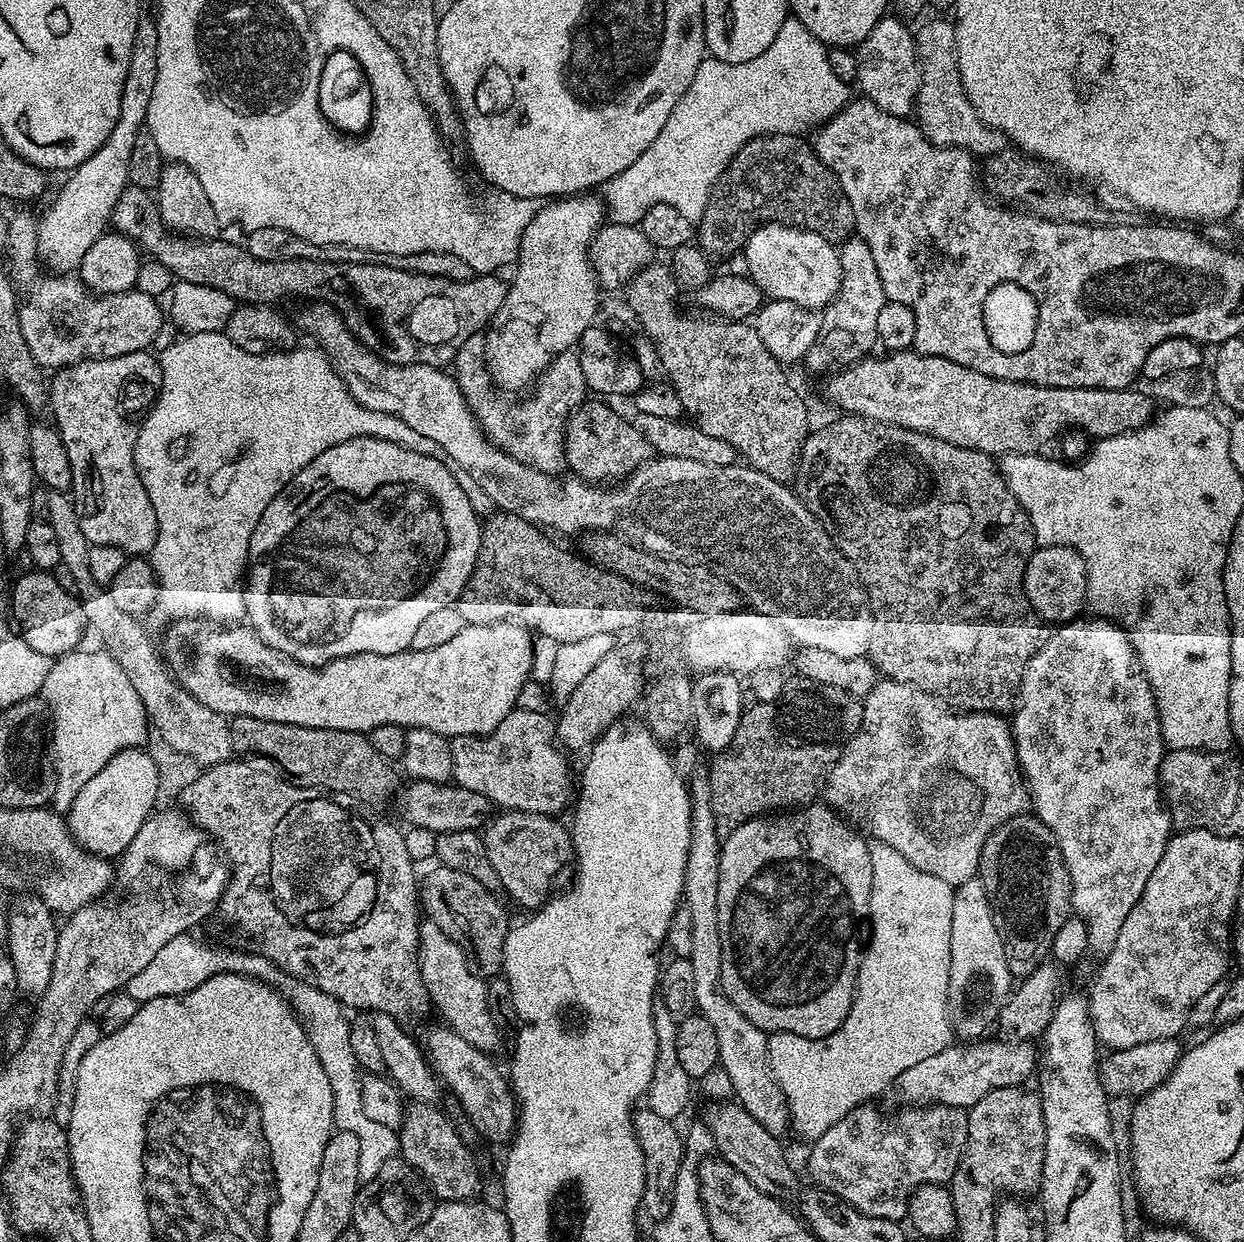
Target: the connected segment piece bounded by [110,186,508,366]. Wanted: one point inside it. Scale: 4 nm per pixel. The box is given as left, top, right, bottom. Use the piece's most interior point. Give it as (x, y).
(409, 318)

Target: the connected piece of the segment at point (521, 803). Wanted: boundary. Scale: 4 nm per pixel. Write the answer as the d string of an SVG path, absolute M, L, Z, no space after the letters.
M517 706L488 736L457 736L451 745L452 780L461 788L482 794L501 809L555 817L567 804L569 807L573 803L574 772L572 776L565 749L557 743L555 723L547 715Z

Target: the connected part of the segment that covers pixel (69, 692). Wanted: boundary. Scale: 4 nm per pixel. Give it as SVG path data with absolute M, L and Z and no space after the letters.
M77 650L67 652L66 655L53 659L50 674L46 674L46 682L44 683L44 691L42 693L44 701L48 704L48 708L52 712L52 726L50 735L52 737L52 758L56 762L56 781L54 782L54 794L52 795L51 809L57 814L67 814L74 806L74 798L78 798L78 790L82 790L82 786L86 786L86 782L90 782L90 778L94 778L94 774L98 774L98 770L102 770L110 762L110 758L114 758L122 750L127 748L139 748L145 742L148 732L150 736L150 725L148 715L142 706L142 702L134 686L130 684L122 666L118 664L109 652L97 650L97 652L84 652L85 650Z

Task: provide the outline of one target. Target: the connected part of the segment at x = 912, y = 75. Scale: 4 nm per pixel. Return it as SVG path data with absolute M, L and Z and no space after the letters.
M885 14L866 34L866 38L856 45L855 83L860 84L863 99L874 102L886 114L905 118L913 115L916 95L920 89L920 59L916 57L916 37L913 29L907 28L905 21L896 14Z

